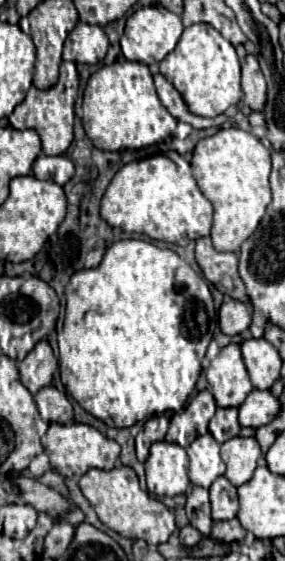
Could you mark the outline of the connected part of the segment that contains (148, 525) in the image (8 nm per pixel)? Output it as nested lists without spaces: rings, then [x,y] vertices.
[[[122,465],[122,467],[114,467],[110,471],[90,469],[86,475],[80,477],[78,485],[80,485],[84,497],[94,507],[100,521],[106,527],[120,533],[122,537],[144,539],[146,543],[158,545],[158,543],[166,543],[168,537],[174,533],[174,515],[168,511],[168,507],[162,501],[152,499],[148,495],[148,491],[140,489],[138,475],[134,473],[132,467]]]

